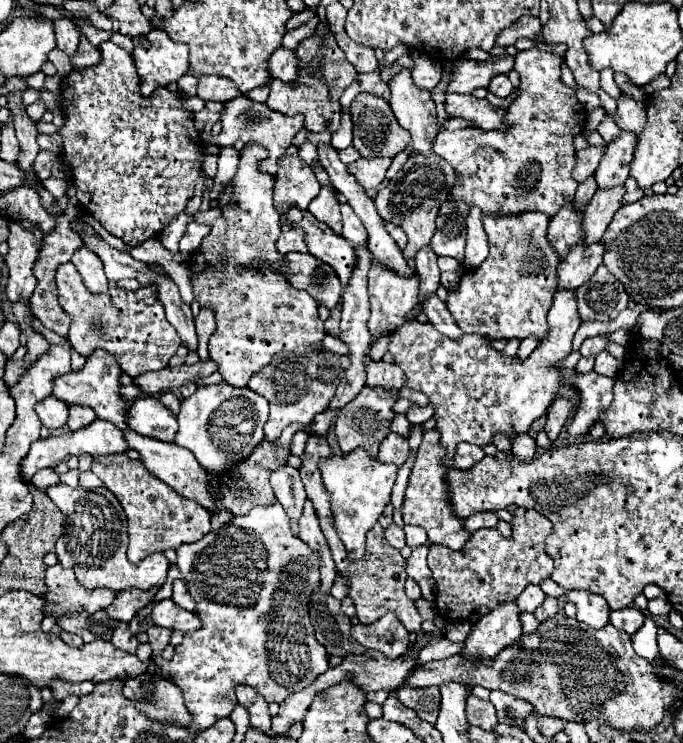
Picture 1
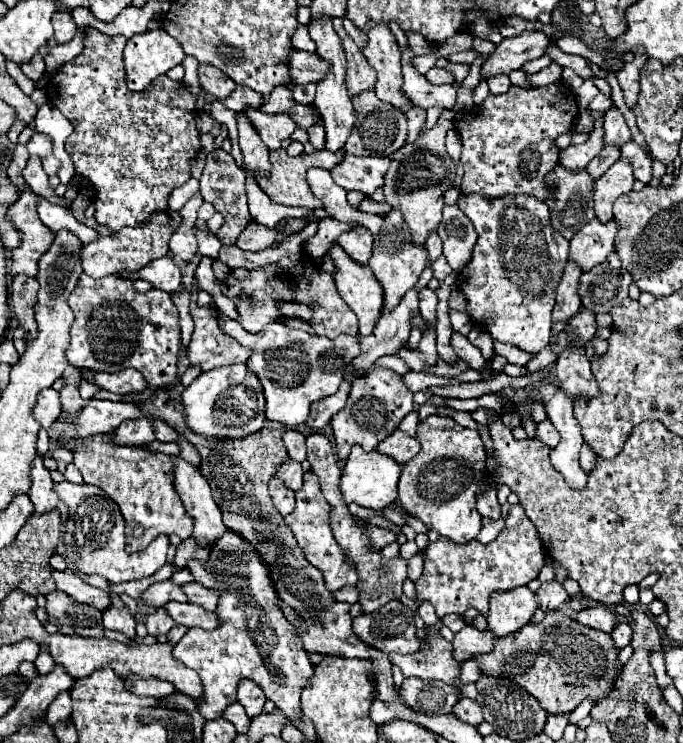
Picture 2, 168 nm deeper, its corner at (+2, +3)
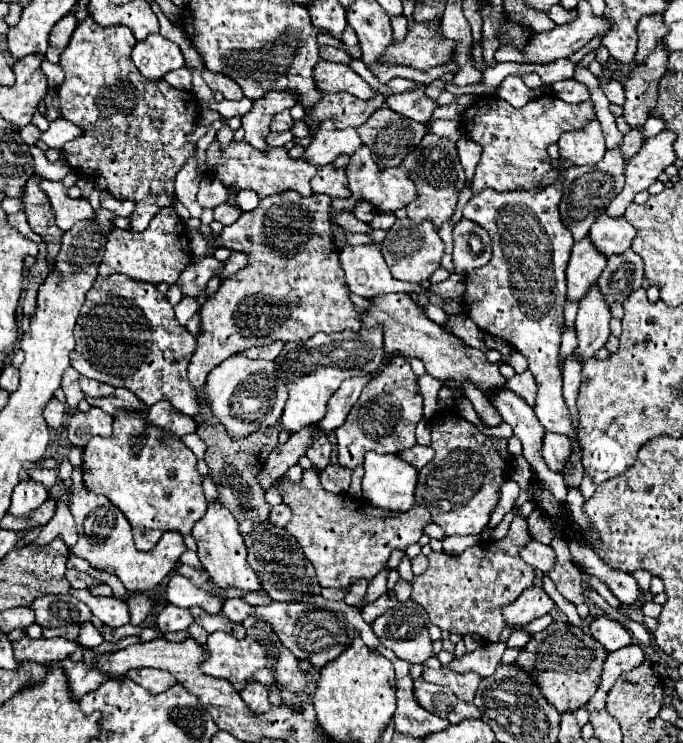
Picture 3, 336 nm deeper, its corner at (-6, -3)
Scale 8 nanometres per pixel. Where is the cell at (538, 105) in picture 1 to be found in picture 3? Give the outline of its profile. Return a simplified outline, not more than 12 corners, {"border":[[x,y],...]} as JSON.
{"border":[[553,93],[487,95],[461,129],[481,145],[471,191],[539,191],[547,147],[595,117]]}

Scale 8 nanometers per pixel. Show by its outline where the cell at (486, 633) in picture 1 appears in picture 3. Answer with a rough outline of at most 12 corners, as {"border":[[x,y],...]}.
{"border":[[529,587],[503,605],[507,627],[521,629],[547,615],[555,603]]}

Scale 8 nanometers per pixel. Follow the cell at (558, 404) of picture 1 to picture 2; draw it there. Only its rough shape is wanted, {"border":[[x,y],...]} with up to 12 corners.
{"border":[[549,419],[538,423],[535,437],[547,447],[560,440]]}

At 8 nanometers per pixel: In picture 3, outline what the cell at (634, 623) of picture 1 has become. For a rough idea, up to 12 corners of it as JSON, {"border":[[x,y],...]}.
{"border":[[639,645],[609,653],[599,691],[587,707],[601,711],[617,677],[643,663]]}

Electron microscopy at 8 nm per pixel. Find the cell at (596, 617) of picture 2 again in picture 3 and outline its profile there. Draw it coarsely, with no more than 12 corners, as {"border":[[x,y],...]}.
{"border":[[597,617],[591,633],[609,653],[631,643],[621,623]]}

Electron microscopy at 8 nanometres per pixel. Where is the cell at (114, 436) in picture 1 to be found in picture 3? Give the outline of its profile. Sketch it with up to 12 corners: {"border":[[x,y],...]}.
{"border":[[155,403],[147,423],[171,437],[195,431],[195,421],[169,403]]}

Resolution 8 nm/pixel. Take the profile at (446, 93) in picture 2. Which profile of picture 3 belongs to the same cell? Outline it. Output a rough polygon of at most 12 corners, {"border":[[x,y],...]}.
{"border":[[423,89],[387,97],[403,117],[427,123],[437,101]]}

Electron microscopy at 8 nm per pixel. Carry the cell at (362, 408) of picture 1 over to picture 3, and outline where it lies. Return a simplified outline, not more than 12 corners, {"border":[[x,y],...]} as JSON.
{"border":[[407,359],[367,383],[335,431],[339,465],[415,445],[423,397]]}

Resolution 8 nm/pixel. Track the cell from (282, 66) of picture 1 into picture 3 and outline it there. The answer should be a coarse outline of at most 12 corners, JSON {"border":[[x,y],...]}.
{"border":[[321,59],[313,69],[317,89],[371,99],[371,89],[349,65]]}

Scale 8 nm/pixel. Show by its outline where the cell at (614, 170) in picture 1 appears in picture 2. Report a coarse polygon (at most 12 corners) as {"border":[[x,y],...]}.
{"border":[[617,107],[605,113],[605,143],[623,147],[631,139]]}

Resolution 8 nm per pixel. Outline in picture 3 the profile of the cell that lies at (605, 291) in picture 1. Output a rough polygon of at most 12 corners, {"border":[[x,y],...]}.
{"border":[[635,251],[607,259],[597,287],[609,305],[643,283]]}

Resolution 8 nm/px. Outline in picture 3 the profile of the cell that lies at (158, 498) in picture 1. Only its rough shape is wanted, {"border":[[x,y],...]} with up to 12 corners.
{"border":[[115,415],[83,481],[129,519],[139,551],[207,511],[181,439]]}

